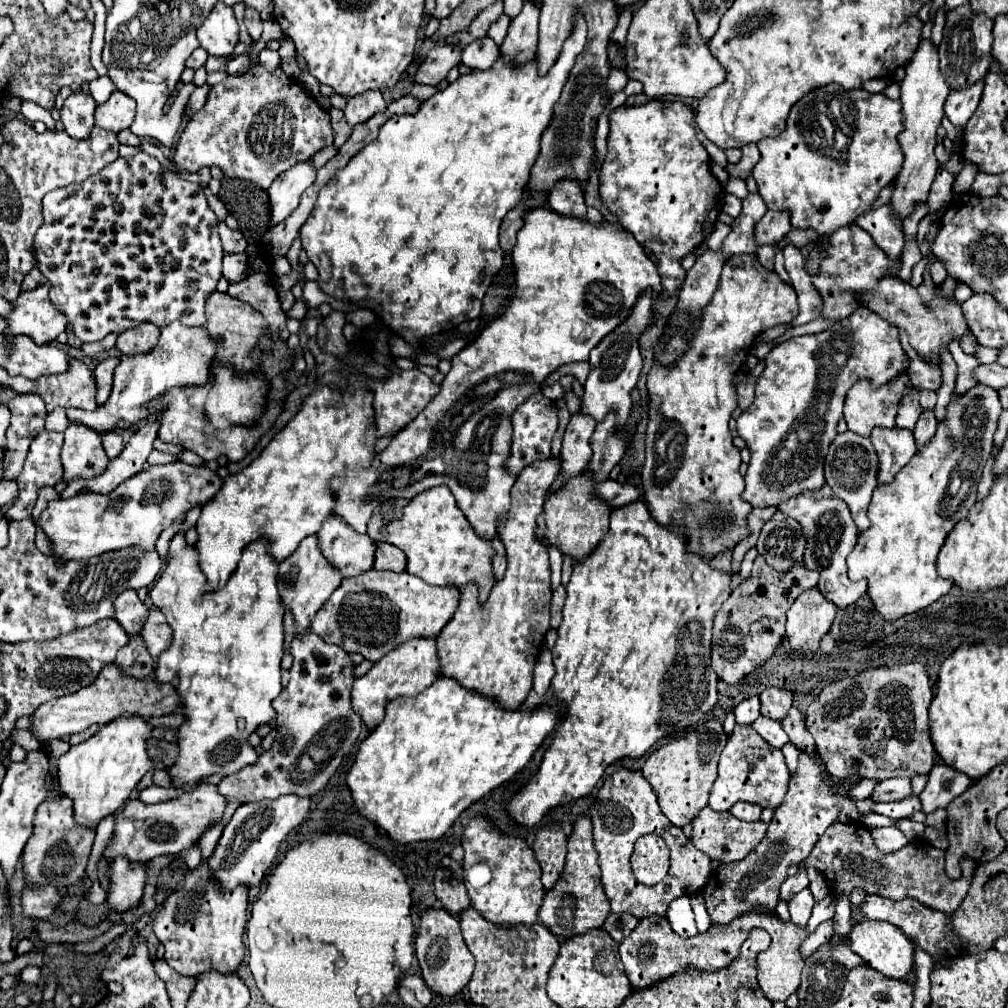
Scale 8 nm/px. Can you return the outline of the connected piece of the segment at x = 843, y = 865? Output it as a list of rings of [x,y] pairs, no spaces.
[[[832,823],[830,829],[818,839],[818,845],[814,845],[810,857],[806,859],[806,865],[816,867],[818,871],[824,871],[830,879],[830,891],[834,897],[846,895],[850,897],[852,889],[860,887],[868,895],[880,895],[892,901],[902,901],[906,897],[920,901],[922,905],[952,915],[962,899],[968,893],[968,887],[977,866],[972,859],[961,859],[962,879],[952,881],[944,873],[944,853],[940,849],[934,849],[932,845],[924,843],[920,839],[918,843],[910,843],[894,853],[882,853],[876,849],[874,839],[870,835],[870,829],[862,823]]]

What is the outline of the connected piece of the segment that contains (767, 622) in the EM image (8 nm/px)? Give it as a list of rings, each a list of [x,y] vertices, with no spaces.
[[[762,557],[754,559],[752,575],[732,591],[714,617],[712,669],[716,675],[726,683],[738,685],[748,673],[766,663],[784,637],[786,611],[802,591],[814,589],[816,585],[818,573],[806,567],[794,567],[790,573],[774,573]]]

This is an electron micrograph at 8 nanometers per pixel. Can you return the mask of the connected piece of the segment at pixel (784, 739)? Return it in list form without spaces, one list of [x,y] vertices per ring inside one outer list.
[[[758,717],[752,725],[752,729],[756,729],[760,733],[760,737],[774,749],[782,749],[788,743],[788,735],[784,733],[782,725],[778,721],[770,721],[766,717]]]

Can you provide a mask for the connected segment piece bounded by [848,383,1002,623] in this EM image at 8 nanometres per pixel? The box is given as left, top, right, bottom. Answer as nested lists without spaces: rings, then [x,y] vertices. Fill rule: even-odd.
[[[978,383],[966,395],[956,397],[948,405],[946,421],[938,425],[934,439],[920,451],[920,455],[914,455],[912,461],[900,469],[900,473],[894,477],[890,485],[884,485],[882,489],[874,489],[874,495],[868,507],[872,525],[868,527],[866,533],[858,537],[858,543],[848,555],[848,577],[852,581],[860,581],[860,579],[868,581],[866,593],[874,609],[880,613],[884,621],[892,623],[904,615],[918,613],[950,591],[952,581],[938,577],[934,569],[938,549],[944,545],[954,525],[966,519],[968,511],[976,503],[976,485],[982,477],[982,467],[990,455],[992,435],[996,431],[1000,413],[1002,413],[1002,405],[998,399],[998,391]],[[950,435],[956,439],[954,445],[950,445]]]

